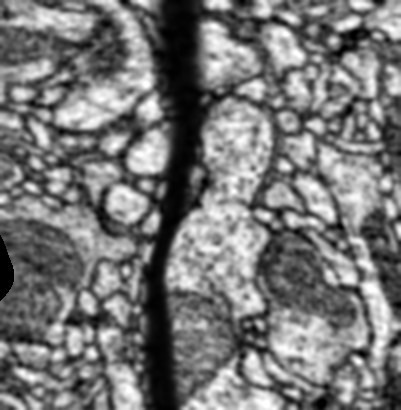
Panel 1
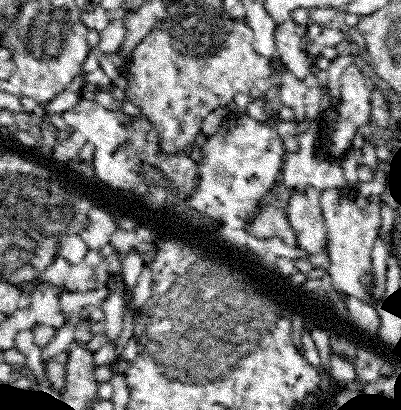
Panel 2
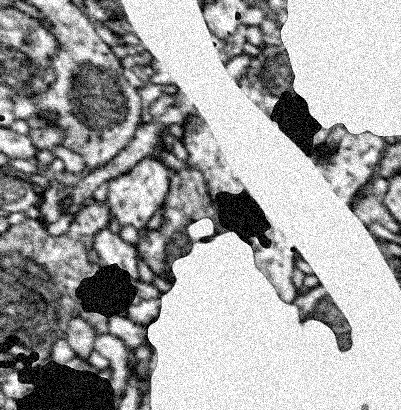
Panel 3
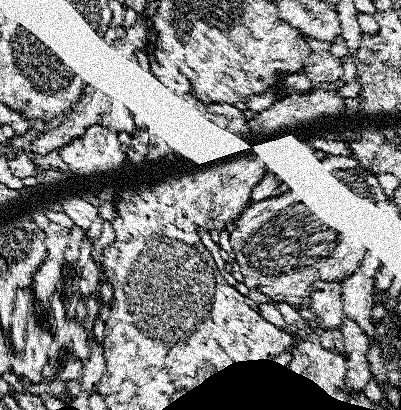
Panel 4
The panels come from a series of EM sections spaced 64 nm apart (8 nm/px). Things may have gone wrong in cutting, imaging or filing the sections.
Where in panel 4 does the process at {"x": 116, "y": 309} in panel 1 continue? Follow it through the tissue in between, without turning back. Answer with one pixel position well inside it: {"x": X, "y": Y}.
{"x": 2, "y": 254}

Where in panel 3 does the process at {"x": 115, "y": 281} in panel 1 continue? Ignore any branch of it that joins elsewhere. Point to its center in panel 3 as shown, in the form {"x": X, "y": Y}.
{"x": 80, "y": 336}

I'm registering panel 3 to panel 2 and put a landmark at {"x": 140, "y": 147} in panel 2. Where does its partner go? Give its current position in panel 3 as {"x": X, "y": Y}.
{"x": 191, "y": 206}

